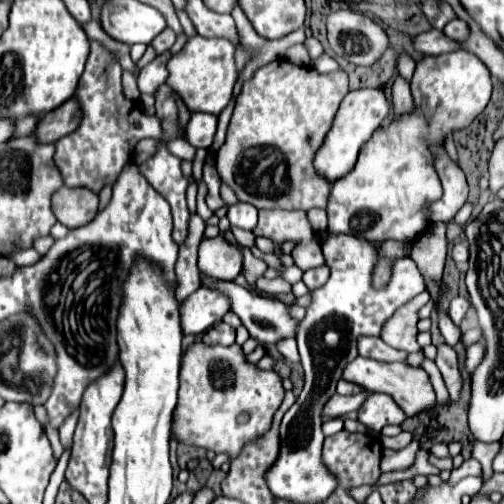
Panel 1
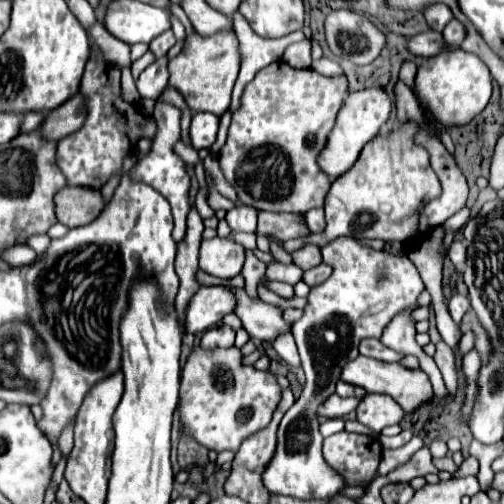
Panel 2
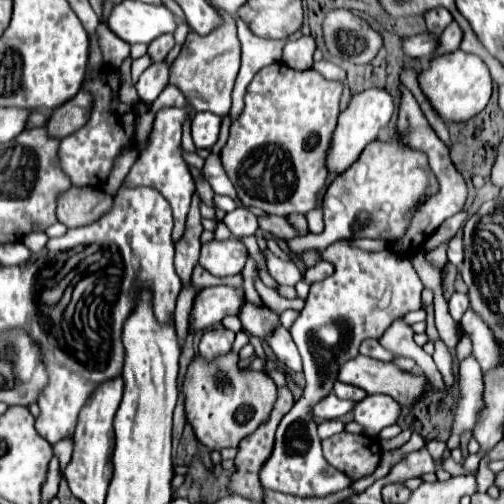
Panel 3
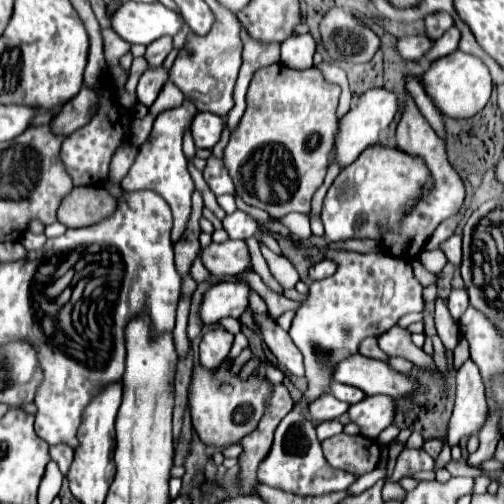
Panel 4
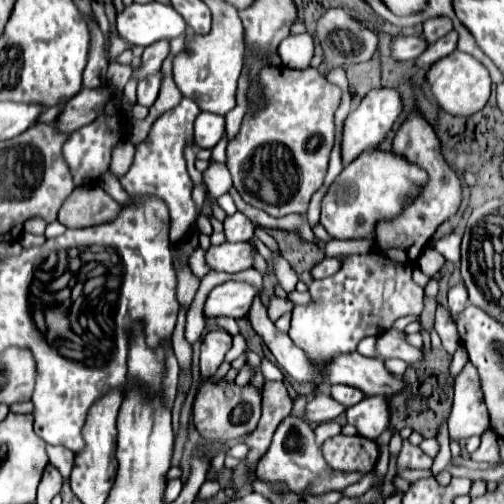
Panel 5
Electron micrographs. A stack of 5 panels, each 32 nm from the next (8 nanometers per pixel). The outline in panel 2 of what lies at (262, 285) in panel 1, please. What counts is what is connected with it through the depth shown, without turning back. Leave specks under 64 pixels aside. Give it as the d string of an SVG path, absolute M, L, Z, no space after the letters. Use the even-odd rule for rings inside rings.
M270 282L266 284L270 290L274 290L278 296L282 298L294 298L294 288L290 284L284 284L284 282Z

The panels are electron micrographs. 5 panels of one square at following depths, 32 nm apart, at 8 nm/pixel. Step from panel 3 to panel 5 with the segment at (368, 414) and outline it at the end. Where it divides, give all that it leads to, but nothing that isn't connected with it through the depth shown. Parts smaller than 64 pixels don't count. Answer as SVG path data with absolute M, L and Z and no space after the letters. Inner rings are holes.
M366 396L358 404L346 410L348 424L358 428L358 434L368 440L376 440L388 428L388 406L384 396Z

